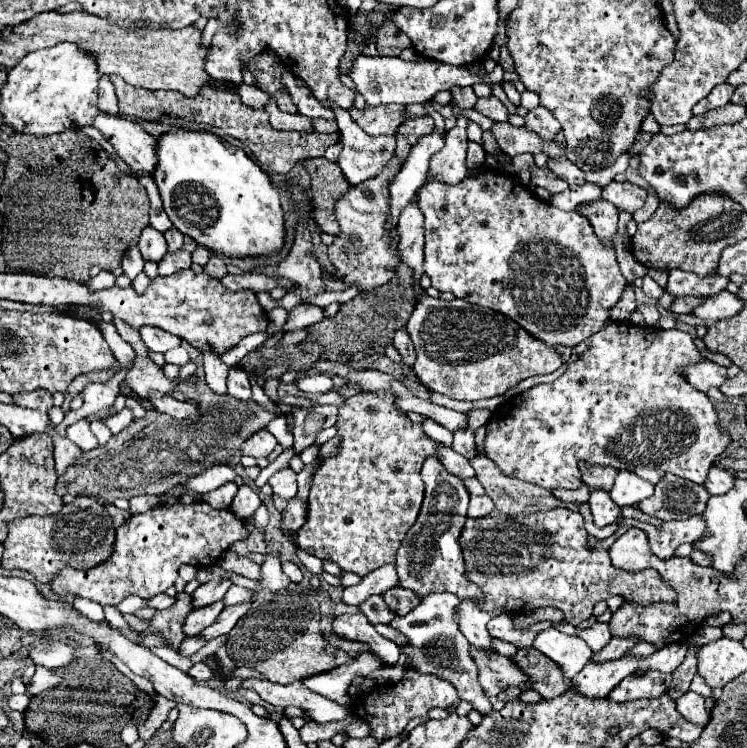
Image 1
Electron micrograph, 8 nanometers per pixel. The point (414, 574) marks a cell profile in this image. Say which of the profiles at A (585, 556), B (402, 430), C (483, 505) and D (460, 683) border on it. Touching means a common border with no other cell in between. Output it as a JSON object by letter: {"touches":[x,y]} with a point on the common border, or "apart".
{"A":{"touches":[464,565]},"B":{"touches":[420,506]},"C":{"touches":[467,506]},"D":{"touches":[442,592]}}

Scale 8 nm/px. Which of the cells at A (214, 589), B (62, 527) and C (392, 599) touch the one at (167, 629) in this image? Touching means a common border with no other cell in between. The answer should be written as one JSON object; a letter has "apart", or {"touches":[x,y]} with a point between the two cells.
{"A":{"touches":[190,602]},"B":"apart","C":"apart"}

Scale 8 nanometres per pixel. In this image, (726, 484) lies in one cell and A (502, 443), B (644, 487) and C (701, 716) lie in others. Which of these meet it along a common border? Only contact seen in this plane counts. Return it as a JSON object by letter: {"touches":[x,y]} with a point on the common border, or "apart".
{"A":{"touches":[707,474]},"B":"apart","C":"apart"}

